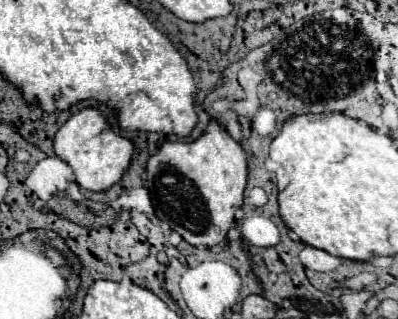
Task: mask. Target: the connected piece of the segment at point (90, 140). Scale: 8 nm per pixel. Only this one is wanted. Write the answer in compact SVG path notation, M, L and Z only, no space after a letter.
M84 108L80 112L72 114L70 120L56 132L54 150L64 162L68 162L72 166L76 182L82 188L102 192L102 190L108 190L110 186L114 186L116 182L120 182L120 178L124 176L124 172L130 166L130 160L134 154L134 144L128 138L118 136L110 128L108 120L104 118L104 114L98 108Z

